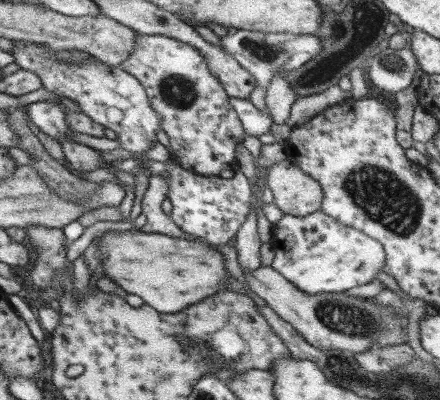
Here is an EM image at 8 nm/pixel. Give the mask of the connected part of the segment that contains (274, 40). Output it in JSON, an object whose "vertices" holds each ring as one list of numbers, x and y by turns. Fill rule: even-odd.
{"vertices":[[238,30,231,35,220,39,220,45,229,53,247,73,256,81,256,86,249,95,249,101,263,112,266,111,264,103,265,89,269,79,277,71,291,71,301,67,303,63,310,64,310,60,321,51,321,39,316,35,294,35,293,33,260,33,259,31]]}

